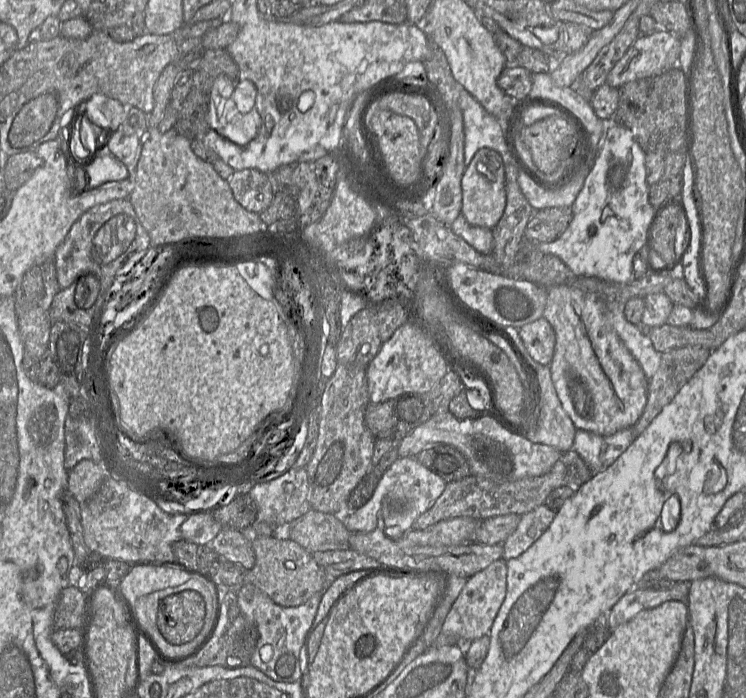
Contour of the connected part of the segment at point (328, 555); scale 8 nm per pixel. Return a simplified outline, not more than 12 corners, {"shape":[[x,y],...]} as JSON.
{"shape":[[351,548],[313,553],[328,581],[381,566]]}

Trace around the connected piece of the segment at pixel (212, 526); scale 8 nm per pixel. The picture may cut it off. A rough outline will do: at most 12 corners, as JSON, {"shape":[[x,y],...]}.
{"shape":[[211,512],[187,516],[182,539],[203,547],[223,529]]}

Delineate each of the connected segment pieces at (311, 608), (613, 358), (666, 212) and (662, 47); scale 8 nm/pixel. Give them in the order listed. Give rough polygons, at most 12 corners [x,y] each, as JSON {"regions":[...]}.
{"regions":[[[251,583],[236,589],[256,626],[251,666],[303,682],[305,645],[325,590],[299,606],[273,602]],[[547,289],[549,367],[577,429],[633,427],[649,381],[606,301]],[[671,204],[651,223],[648,245],[667,267],[681,256],[687,219]],[[641,35],[606,84],[664,74],[678,65],[680,37]]]}

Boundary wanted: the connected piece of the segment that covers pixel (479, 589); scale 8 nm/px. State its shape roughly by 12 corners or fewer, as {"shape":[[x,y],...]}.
{"shape":[[507,561],[467,579],[442,625],[458,644],[490,635]]}

